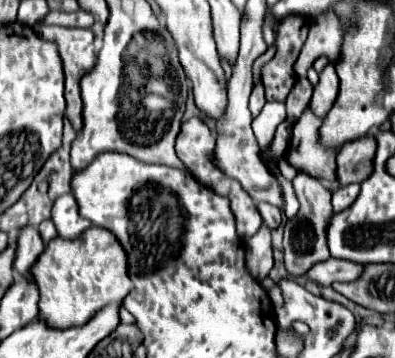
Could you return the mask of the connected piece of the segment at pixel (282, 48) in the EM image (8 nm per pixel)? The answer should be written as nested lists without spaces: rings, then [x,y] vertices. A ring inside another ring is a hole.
[[[286,16],[278,26],[276,54],[272,66],[262,68],[262,84],[266,88],[266,100],[286,100],[294,86],[294,62],[306,42],[310,20],[302,16]]]

